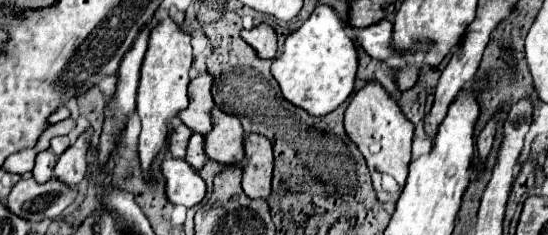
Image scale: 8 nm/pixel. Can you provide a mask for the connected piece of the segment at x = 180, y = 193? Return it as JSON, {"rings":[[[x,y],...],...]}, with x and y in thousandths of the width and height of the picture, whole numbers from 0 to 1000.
{"rings":[[[303,672],[292,698],[292,723],[303,774],[303,851],[310,868],[332,868],[339,885],[350,885],[372,843],[376,783],[358,740],[358,723],[339,698],[339,681]]]}

